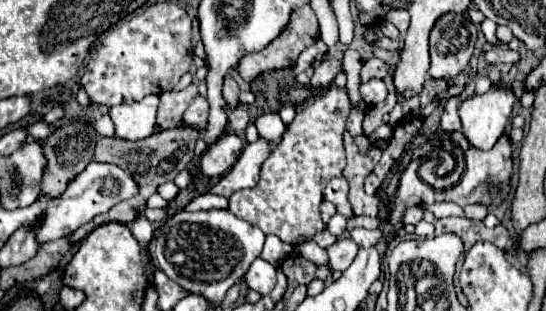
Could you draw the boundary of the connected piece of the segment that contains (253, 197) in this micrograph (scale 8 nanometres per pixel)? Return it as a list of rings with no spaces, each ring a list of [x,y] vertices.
[[[332,85],[312,105],[298,111],[294,121],[286,127],[282,141],[274,145],[270,157],[262,163],[258,185],[236,191],[230,197],[230,211],[260,227],[266,235],[276,235],[290,245],[298,245],[300,237],[314,237],[320,233],[326,227],[320,219],[322,191],[330,179],[342,175],[346,165],[342,133],[350,109],[352,105],[346,89]]]

